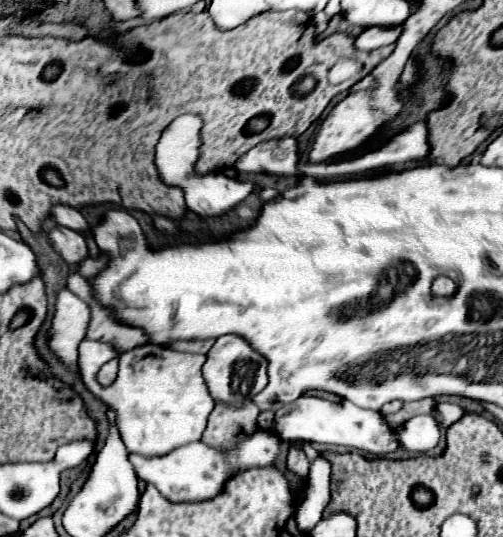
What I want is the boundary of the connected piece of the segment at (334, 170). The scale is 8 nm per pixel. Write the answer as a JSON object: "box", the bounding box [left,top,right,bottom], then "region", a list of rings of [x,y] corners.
{"box":[299,121,429,181],"region":[[[415,121],[411,125],[407,125],[403,131],[399,131],[397,135],[393,135],[391,139],[387,139],[381,147],[361,153],[353,159],[343,159],[343,161],[333,161],[333,163],[301,163],[299,169],[319,181],[327,181],[327,179],[335,179],[335,177],[343,177],[343,175],[353,175],[353,173],[363,173],[369,169],[377,169],[377,167],[387,167],[387,165],[395,165],[395,163],[403,163],[403,161],[411,161],[411,159],[421,159],[429,153],[429,143],[427,143],[427,127],[423,121]]]}

